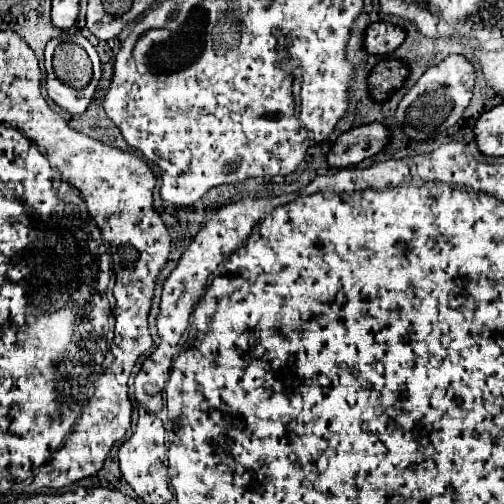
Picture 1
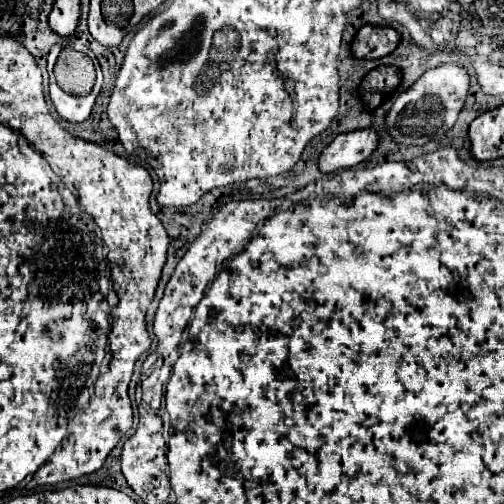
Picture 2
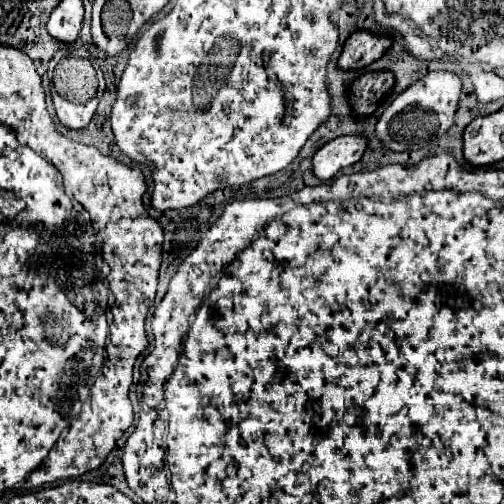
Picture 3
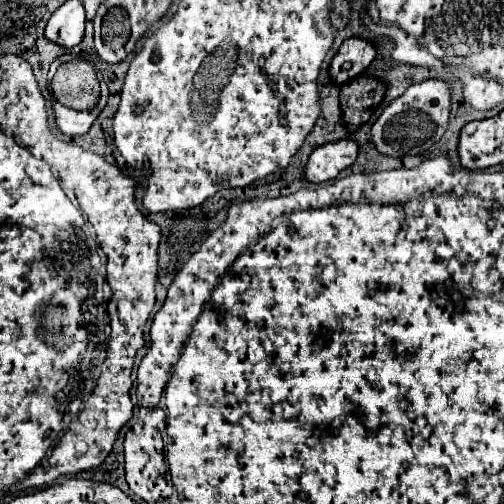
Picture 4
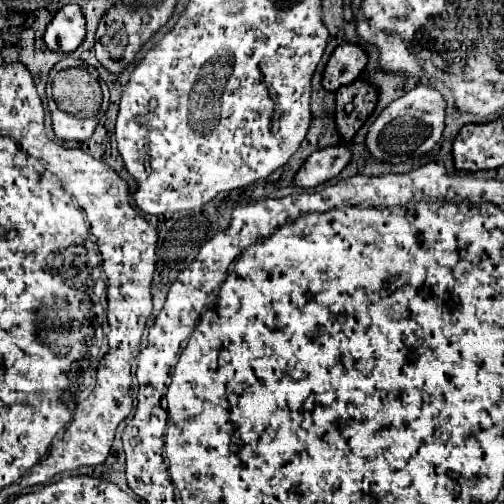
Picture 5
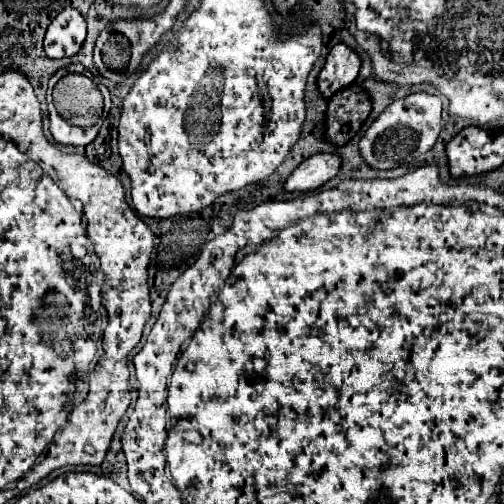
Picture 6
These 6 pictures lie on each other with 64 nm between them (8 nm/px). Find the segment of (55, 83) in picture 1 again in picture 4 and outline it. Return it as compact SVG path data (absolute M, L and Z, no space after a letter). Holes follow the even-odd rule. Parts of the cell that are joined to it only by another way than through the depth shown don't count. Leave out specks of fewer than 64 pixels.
M104 96L100 100L100 104L96 108L92 108L92 112L76 112L72 108L64 108L60 102L54 102L54 116L56 116L58 130L72 138L84 136L92 128L94 120L98 118L98 114L102 110L102 102L106 102Z

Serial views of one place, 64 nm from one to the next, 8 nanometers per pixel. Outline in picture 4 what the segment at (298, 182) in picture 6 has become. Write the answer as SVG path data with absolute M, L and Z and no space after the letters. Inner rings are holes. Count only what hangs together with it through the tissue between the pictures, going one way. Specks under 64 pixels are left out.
M352 138L328 142L316 148L304 168L304 180L312 184L328 182L336 178L344 168L348 168L358 156L358 146Z

